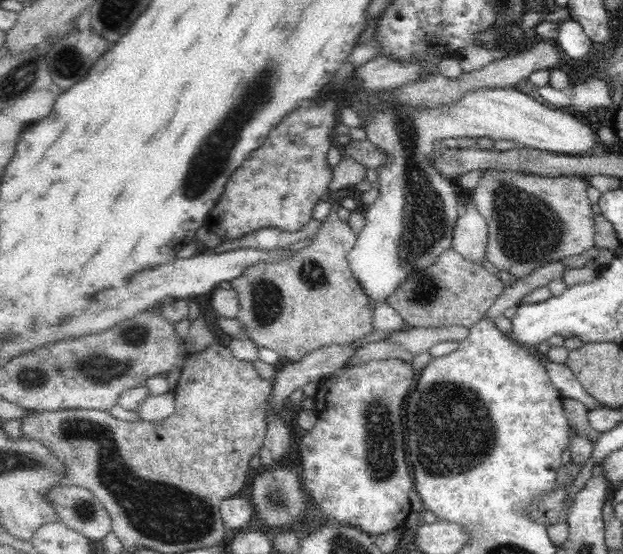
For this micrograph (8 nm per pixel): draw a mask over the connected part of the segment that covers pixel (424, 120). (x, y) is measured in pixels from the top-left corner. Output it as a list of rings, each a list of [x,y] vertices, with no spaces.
[[[516,88],[480,89],[474,93],[464,95],[460,101],[448,105],[448,113],[442,113],[438,108],[408,108],[399,103],[399,99],[392,99],[391,109],[378,109],[372,111],[368,119],[364,118],[367,139],[384,152],[386,165],[378,167],[378,196],[376,201],[364,211],[366,223],[358,234],[358,239],[353,249],[348,253],[348,265],[352,268],[356,281],[365,290],[369,299],[383,303],[388,296],[412,272],[424,269],[441,256],[442,253],[452,249],[454,241],[453,231],[455,221],[460,209],[460,199],[456,193],[456,184],[450,183],[450,179],[444,179],[437,169],[428,160],[432,153],[432,147],[436,139],[446,140],[451,138],[486,138],[496,141],[506,140],[516,143],[518,146],[548,151],[552,154],[582,155],[586,151],[592,151],[596,147],[596,135],[588,125],[582,125],[574,115],[568,115],[566,110],[554,111],[543,103],[534,101],[531,96]]]

